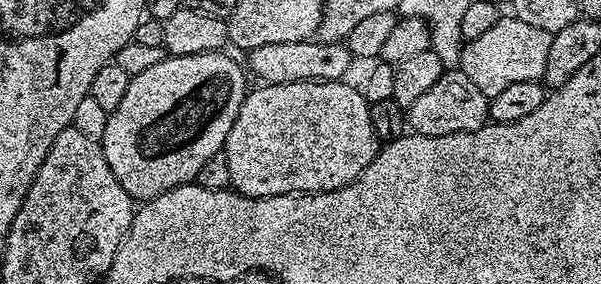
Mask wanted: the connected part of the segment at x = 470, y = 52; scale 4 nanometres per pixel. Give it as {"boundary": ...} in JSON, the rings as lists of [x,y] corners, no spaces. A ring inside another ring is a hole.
{"boundary":[[[500,16],[497,24],[489,28],[477,40],[464,42],[459,53],[458,69],[473,80],[476,88],[481,88],[483,95],[489,99],[497,96],[509,84],[517,84],[520,80],[540,81],[545,72],[545,60],[549,60],[549,44],[551,33],[545,28],[537,28],[534,24],[525,24],[525,20],[514,16]]]}

